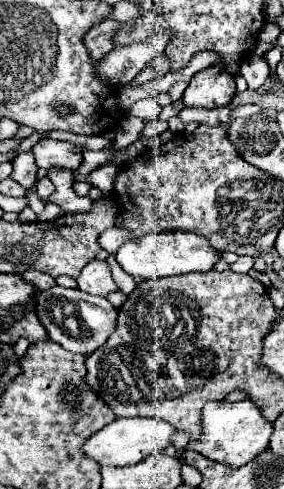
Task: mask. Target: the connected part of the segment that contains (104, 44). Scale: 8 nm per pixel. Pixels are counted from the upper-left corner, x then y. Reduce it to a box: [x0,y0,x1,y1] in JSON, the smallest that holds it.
[83,19,117,61]

